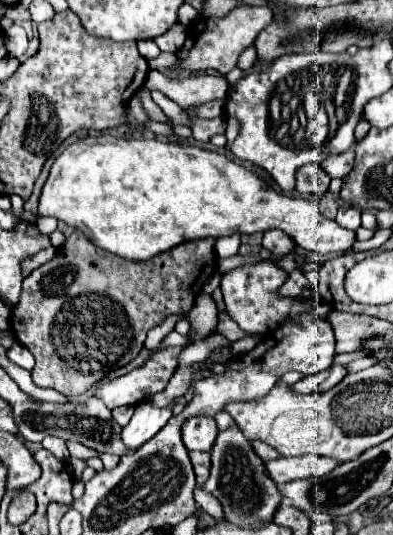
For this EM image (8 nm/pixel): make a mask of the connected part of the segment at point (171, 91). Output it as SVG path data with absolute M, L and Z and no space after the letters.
M151 69L145 81L149 91L161 91L165 97L175 101L183 111L191 105L201 105L205 101L223 99L229 91L229 83L221 75L197 73L189 77L169 77L163 71Z

